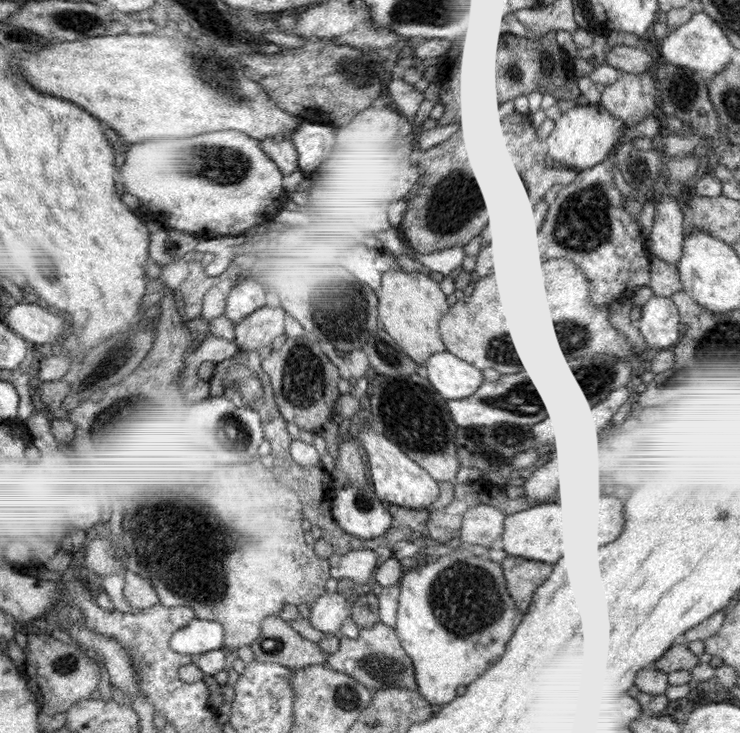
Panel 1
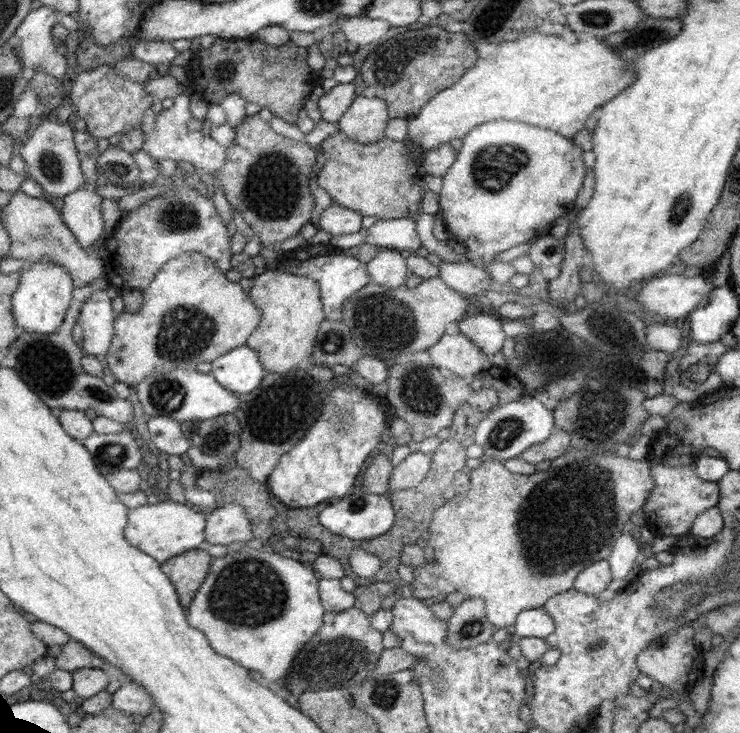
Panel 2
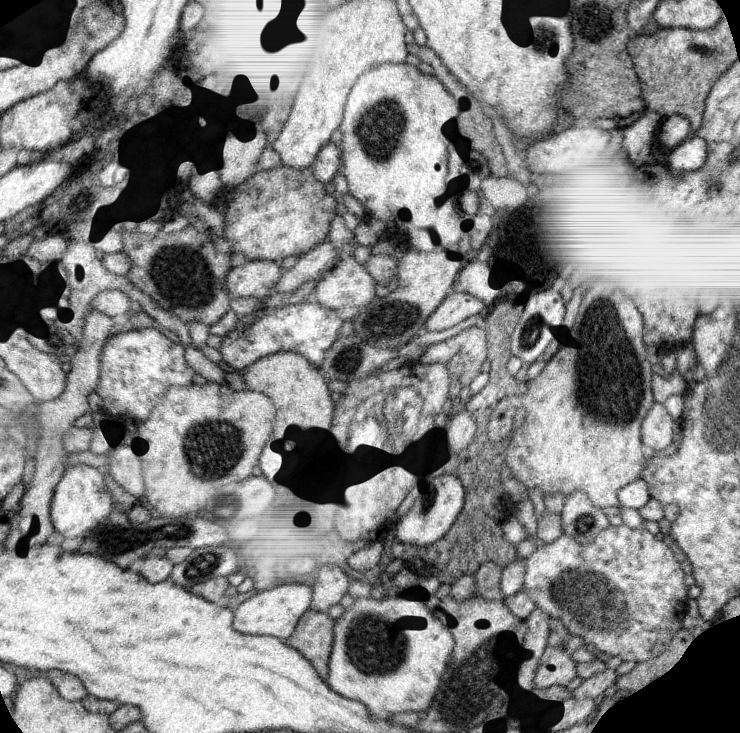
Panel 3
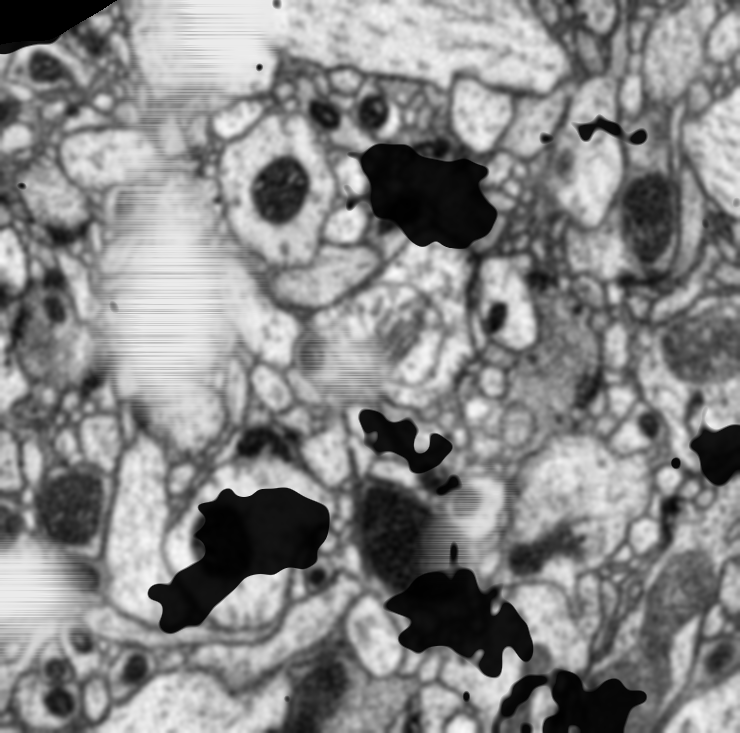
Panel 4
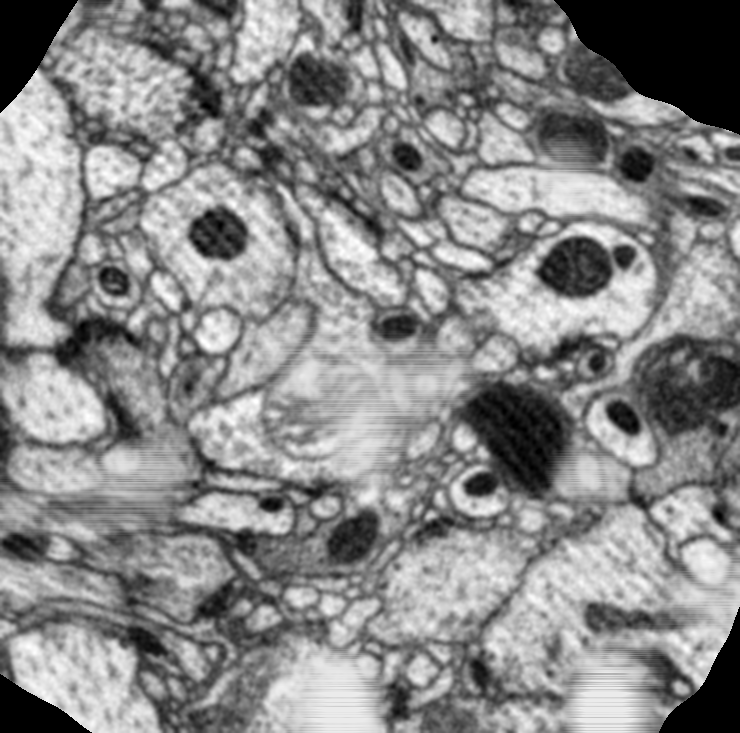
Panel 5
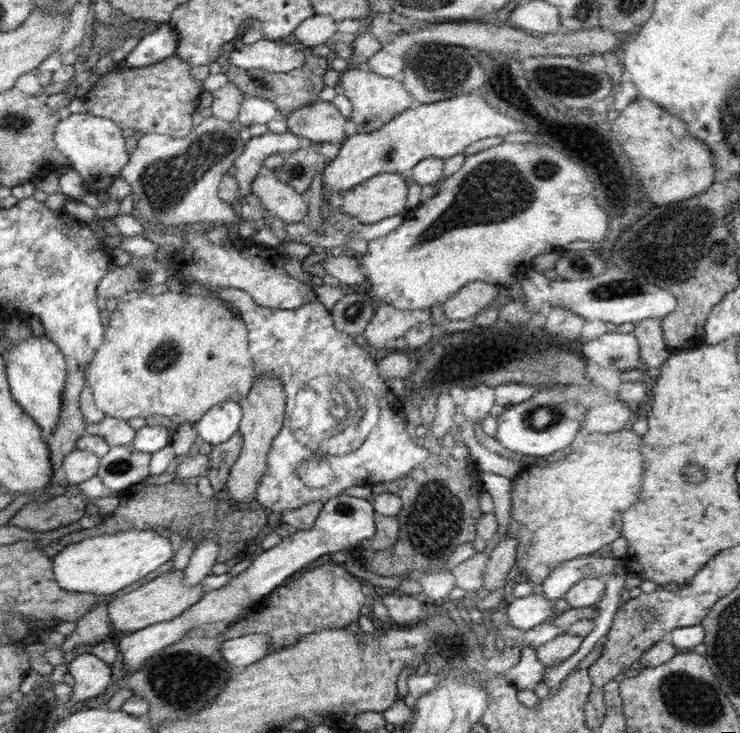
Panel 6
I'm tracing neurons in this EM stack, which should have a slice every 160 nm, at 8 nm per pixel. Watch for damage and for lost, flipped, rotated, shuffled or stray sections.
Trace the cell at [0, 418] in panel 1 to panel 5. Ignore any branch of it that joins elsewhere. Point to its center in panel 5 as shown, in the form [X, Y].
[709, 564]

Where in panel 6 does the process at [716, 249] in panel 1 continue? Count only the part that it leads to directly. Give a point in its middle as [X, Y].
[39, 374]

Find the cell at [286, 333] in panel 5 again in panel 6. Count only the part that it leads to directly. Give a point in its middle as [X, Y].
[266, 405]

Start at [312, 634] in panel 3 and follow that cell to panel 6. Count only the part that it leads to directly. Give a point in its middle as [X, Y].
[164, 599]

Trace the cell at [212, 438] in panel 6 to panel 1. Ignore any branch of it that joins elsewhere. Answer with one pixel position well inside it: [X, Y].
[450, 377]

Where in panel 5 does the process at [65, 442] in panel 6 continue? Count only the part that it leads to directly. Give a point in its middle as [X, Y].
[110, 210]

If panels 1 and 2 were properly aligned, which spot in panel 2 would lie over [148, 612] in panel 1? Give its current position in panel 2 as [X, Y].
[587, 596]

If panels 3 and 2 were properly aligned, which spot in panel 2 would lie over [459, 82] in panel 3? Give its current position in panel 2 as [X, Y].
[603, 188]

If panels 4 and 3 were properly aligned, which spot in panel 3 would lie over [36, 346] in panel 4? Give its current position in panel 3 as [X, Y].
[110, 161]

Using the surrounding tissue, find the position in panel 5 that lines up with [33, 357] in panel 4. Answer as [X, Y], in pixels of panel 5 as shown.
[437, 42]

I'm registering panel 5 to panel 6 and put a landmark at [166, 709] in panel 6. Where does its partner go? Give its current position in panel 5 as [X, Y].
[0, 561]

